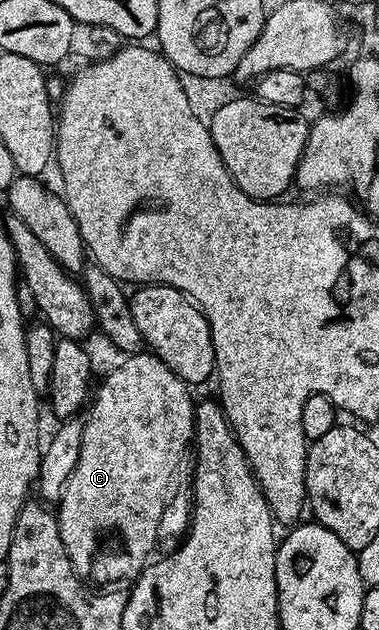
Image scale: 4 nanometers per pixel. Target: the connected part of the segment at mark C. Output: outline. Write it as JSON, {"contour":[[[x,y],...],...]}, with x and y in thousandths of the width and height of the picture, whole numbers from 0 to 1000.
{"contour":[[[369,557],[332,565],[322,579],[309,579],[266,605],[266,613],[253,613],[251,629],[230,649],[224,676],[219,678],[219,717],[208,721],[208,735],[198,735],[198,749],[187,752],[187,767],[177,767],[177,779],[166,779],[166,792],[148,810],[156,843],[166,856],[166,868],[193,895],[193,905],[206,916],[256,932],[298,932],[311,925],[348,924],[385,897],[396,895],[393,876],[414,859],[414,844],[425,840],[425,819],[435,814],[435,787],[446,783],[446,768],[456,763],[456,749],[488,719],[488,705],[496,708],[509,697],[509,651],[515,648],[512,632],[499,632],[501,613],[491,611],[475,598],[441,583],[401,559]]]}

